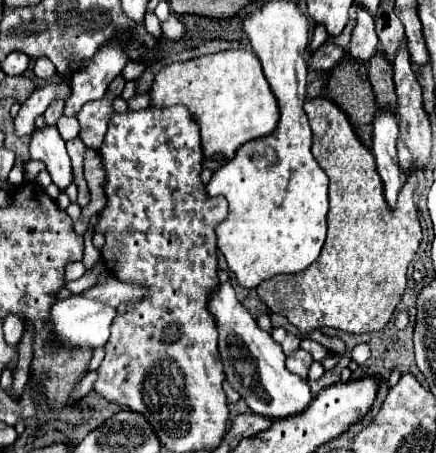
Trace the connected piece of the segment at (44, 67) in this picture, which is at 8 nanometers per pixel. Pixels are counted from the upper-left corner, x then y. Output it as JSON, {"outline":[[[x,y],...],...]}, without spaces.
{"outline":[[[38,58],[36,64],[34,64],[34,74],[36,74],[38,78],[52,78],[52,76],[56,74],[56,68],[54,68],[54,64],[52,64],[50,60]]]}

